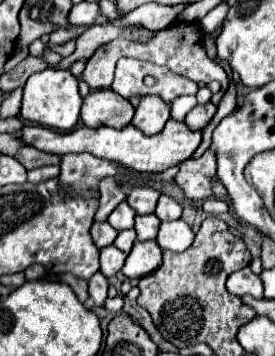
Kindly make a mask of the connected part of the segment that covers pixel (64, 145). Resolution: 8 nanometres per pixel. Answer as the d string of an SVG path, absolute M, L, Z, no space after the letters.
M169 120L165 124L163 132L159 132L155 136L145 136L133 124L127 124L121 130L81 126L71 132L53 132L49 128L41 128L41 126L25 126L21 132L23 132L23 140L41 152L49 152L49 154L57 154L57 156L63 156L69 152L75 152L75 154L89 152L97 158L107 158L107 160L119 162L121 166L135 170L135 172L143 172L143 174L157 174L157 172L163 172L171 166L177 166L177 164L189 160L203 140L201 130L191 130L191 128L187 128L185 122L175 122L175 120Z

